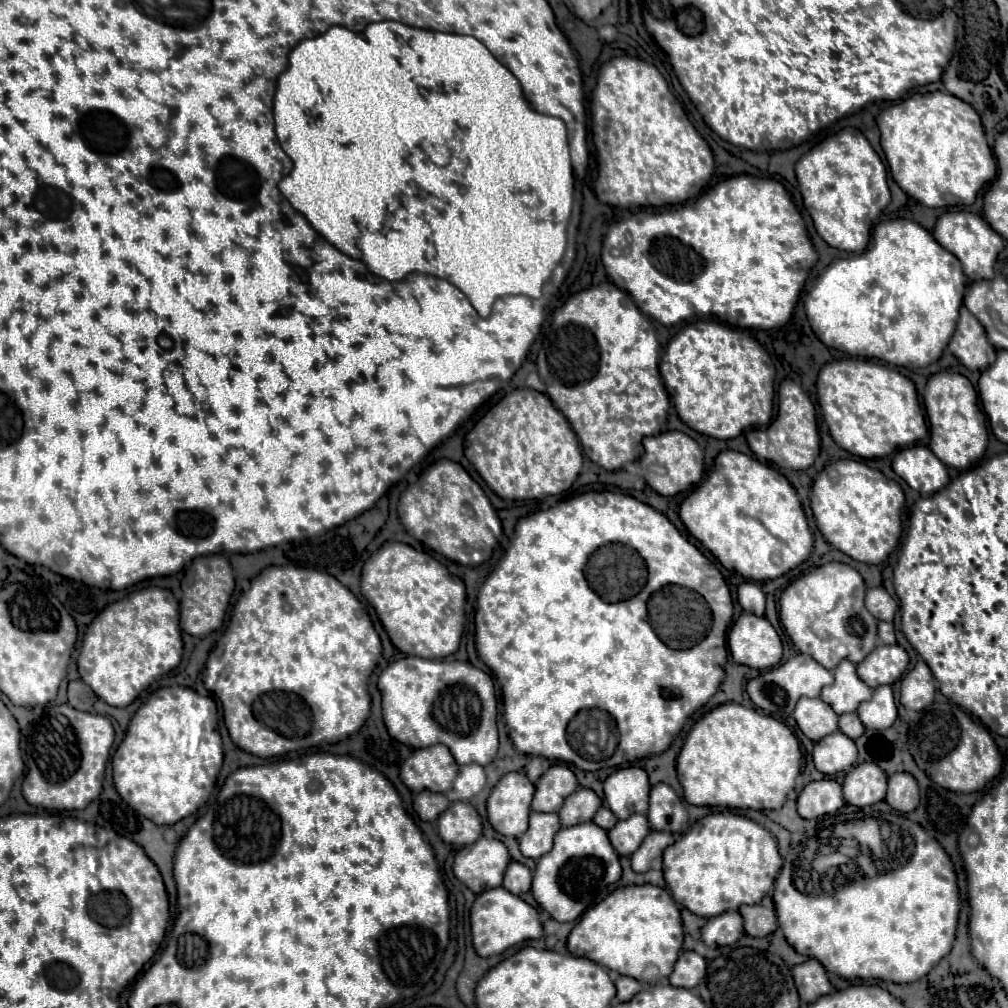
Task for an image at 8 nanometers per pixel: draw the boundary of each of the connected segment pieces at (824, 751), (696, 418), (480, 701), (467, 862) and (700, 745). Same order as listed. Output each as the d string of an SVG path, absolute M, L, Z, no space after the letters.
M843 732L829 734L827 738L815 742L813 764L819 772L833 776L839 772L849 772L857 760L857 746Z
M701 319L688 323L671 340L659 364L659 372L679 418L699 434L713 436L719 440L737 438L743 430L751 426L767 426L772 422L775 370L766 350L760 347L763 346L749 334L719 321Z
M405 656L389 664L377 686L383 692L385 726L397 742L413 748L445 744L457 764L489 764L497 752L497 698L493 680L483 670L459 660Z
M481 836L475 844L463 846L457 852L453 872L463 884L479 894L503 882L503 870L507 870L509 862L509 850L501 840Z
M727 702L693 726L679 752L677 774L689 804L775 810L793 790L801 758L799 740L783 722L755 708Z

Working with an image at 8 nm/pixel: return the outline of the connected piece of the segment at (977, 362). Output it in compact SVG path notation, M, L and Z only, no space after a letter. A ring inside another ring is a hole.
M965 306L959 312L949 350L969 370L985 370L995 362L995 348L987 342L983 326Z

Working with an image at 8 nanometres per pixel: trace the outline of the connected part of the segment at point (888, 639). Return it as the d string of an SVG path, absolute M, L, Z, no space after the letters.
M879 622L879 638L883 644L895 642L895 628L891 622Z

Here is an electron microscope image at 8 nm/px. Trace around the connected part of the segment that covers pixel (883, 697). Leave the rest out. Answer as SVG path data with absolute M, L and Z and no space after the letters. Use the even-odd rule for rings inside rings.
M877 686L873 690L873 698L859 704L857 716L859 716L859 710L861 710L861 722L865 724L865 728L873 728L873 730L889 728L897 720L897 706L895 706L891 686Z

